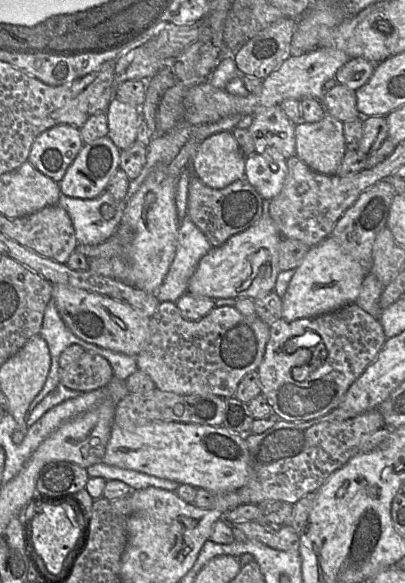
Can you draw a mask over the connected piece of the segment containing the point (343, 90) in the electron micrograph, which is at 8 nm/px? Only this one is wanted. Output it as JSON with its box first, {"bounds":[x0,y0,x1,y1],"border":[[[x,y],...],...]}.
{"bounds":[321,84,360,122],"border":[[[336,84],[324,92],[321,103],[327,113],[345,122],[360,116],[354,90],[343,84]]]}

